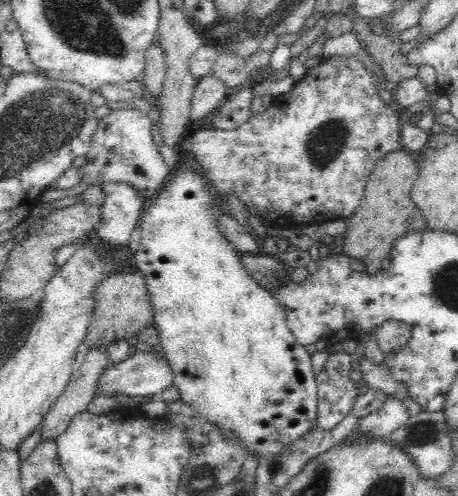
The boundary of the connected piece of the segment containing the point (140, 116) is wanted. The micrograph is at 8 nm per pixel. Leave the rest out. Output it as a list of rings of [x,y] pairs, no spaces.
[[[115,109],[112,114],[104,116],[100,119],[100,126],[96,128],[94,136],[92,136],[92,148],[86,155],[88,162],[84,165],[84,183],[86,185],[98,185],[99,183],[120,182],[128,183],[138,189],[138,193],[142,195],[142,199],[150,201],[156,199],[159,193],[163,192],[169,173],[172,168],[164,163],[162,156],[158,154],[158,148],[152,139],[152,122],[144,112],[135,109]]]

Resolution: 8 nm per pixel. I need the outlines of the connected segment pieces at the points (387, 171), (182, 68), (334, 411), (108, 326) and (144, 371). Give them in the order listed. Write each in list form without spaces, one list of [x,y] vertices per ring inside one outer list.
[[[398,150],[388,154],[372,171],[365,196],[358,208],[350,218],[345,219],[347,228],[342,234],[344,236],[342,252],[349,258],[364,260],[366,272],[370,276],[379,275],[382,262],[389,256],[394,240],[398,240],[408,230],[427,228],[424,215],[410,197],[418,172],[418,164],[408,151]]]
[[[171,4],[162,8],[157,28],[156,41],[162,47],[166,61],[166,76],[163,84],[163,91],[155,98],[160,110],[160,128],[162,136],[167,145],[173,146],[184,139],[184,134],[188,126],[191,114],[191,100],[197,79],[190,70],[190,57],[204,44],[204,37],[200,34],[192,18],[182,10]]]
[[[329,352],[324,368],[315,375],[317,426],[324,430],[334,428],[352,410],[352,402],[363,390],[360,382],[353,382],[348,375],[352,360],[350,353]]]
[[[138,272],[116,273],[105,278],[95,288],[95,307],[91,323],[88,325],[83,343],[79,346],[78,354],[83,356],[90,346],[107,348],[112,340],[132,338],[143,328],[153,324],[153,310],[149,292],[146,288],[144,274]]]
[[[130,344],[130,352],[126,360],[111,364],[100,375],[97,386],[97,394],[105,394],[112,397],[114,394],[126,394],[132,398],[137,396],[153,396],[162,393],[164,389],[173,385],[174,377],[170,365],[166,360],[161,347],[150,346],[147,351],[136,349],[135,344]]]

